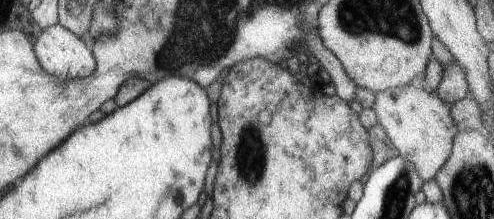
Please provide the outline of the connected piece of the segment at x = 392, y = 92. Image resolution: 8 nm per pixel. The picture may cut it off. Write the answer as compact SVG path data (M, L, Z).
M420 78L402 87L375 92L374 103L370 106L376 114L377 124L383 127L399 156L415 167L423 182L434 178L451 152L458 128L449 116L450 106L436 95L436 91L424 89Z

